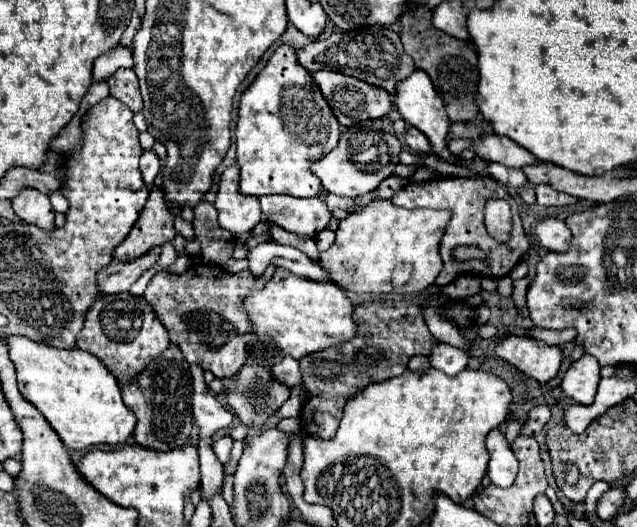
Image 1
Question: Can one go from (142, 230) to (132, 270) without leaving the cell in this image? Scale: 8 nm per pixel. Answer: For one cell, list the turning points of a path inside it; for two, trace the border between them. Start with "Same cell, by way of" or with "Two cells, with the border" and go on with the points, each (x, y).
Two cells, with the border (114, 258), (116, 258), (116, 260), (124, 262), (132, 261), (135, 260), (137, 257), (143, 256), (145, 253), (150, 252), (152, 248), (161, 246)

